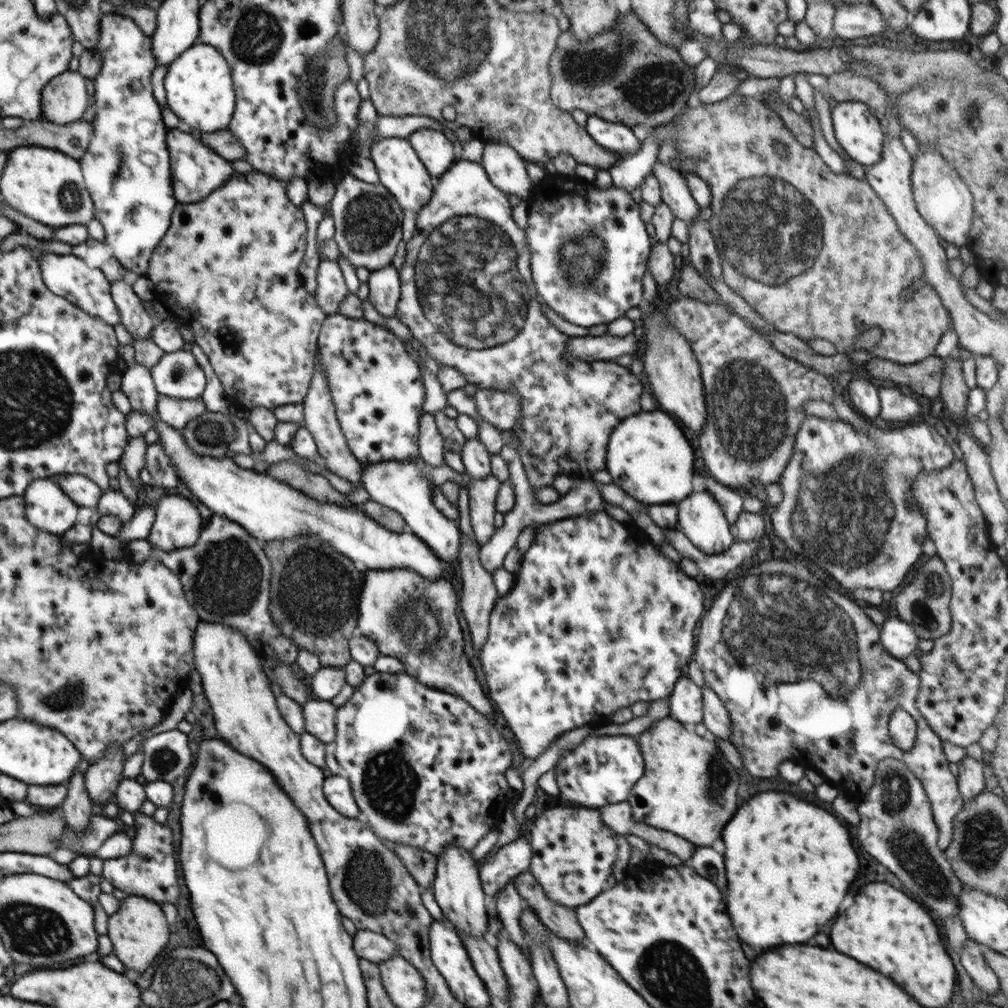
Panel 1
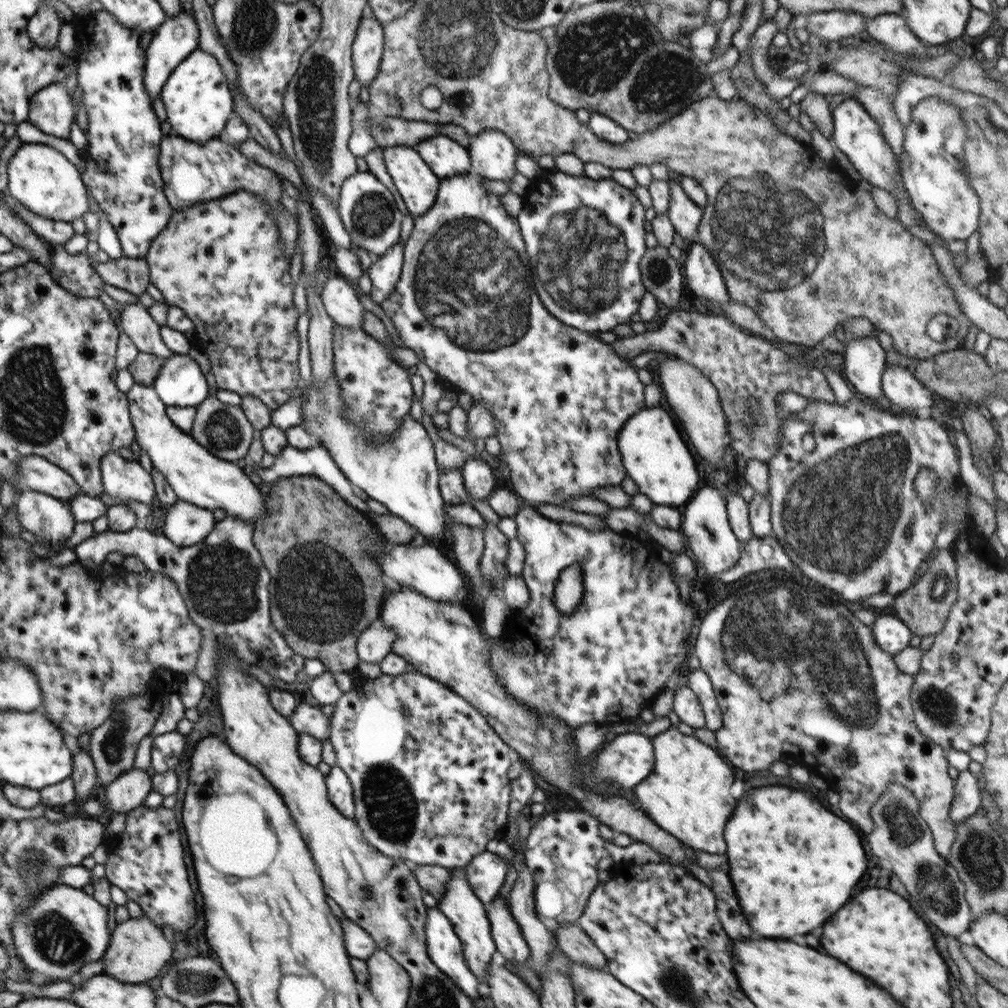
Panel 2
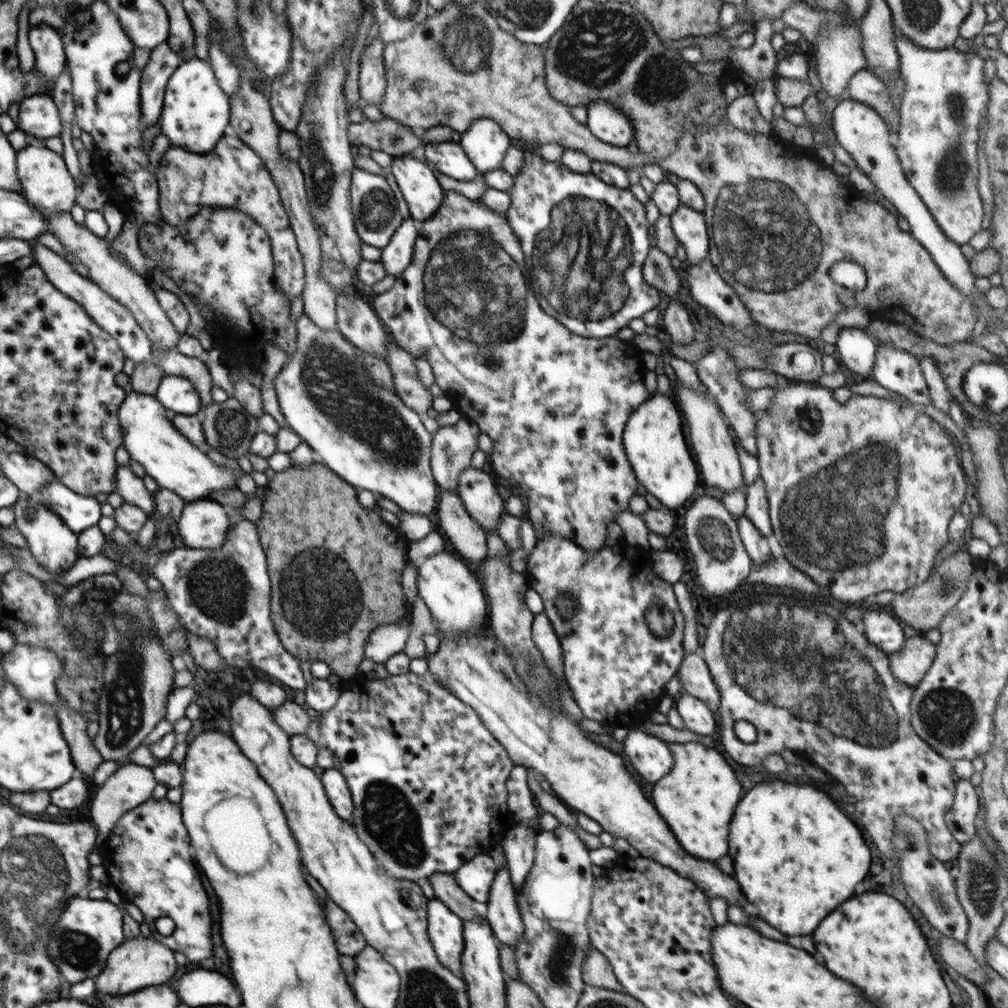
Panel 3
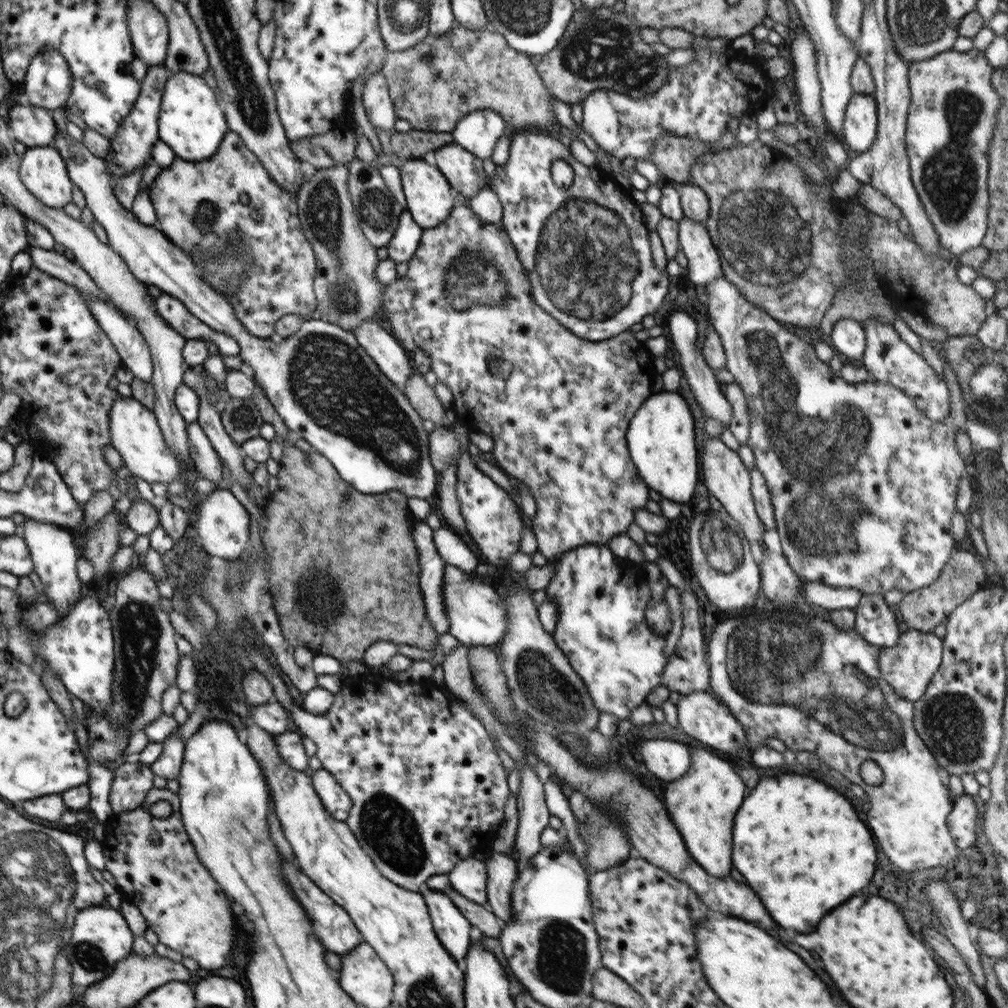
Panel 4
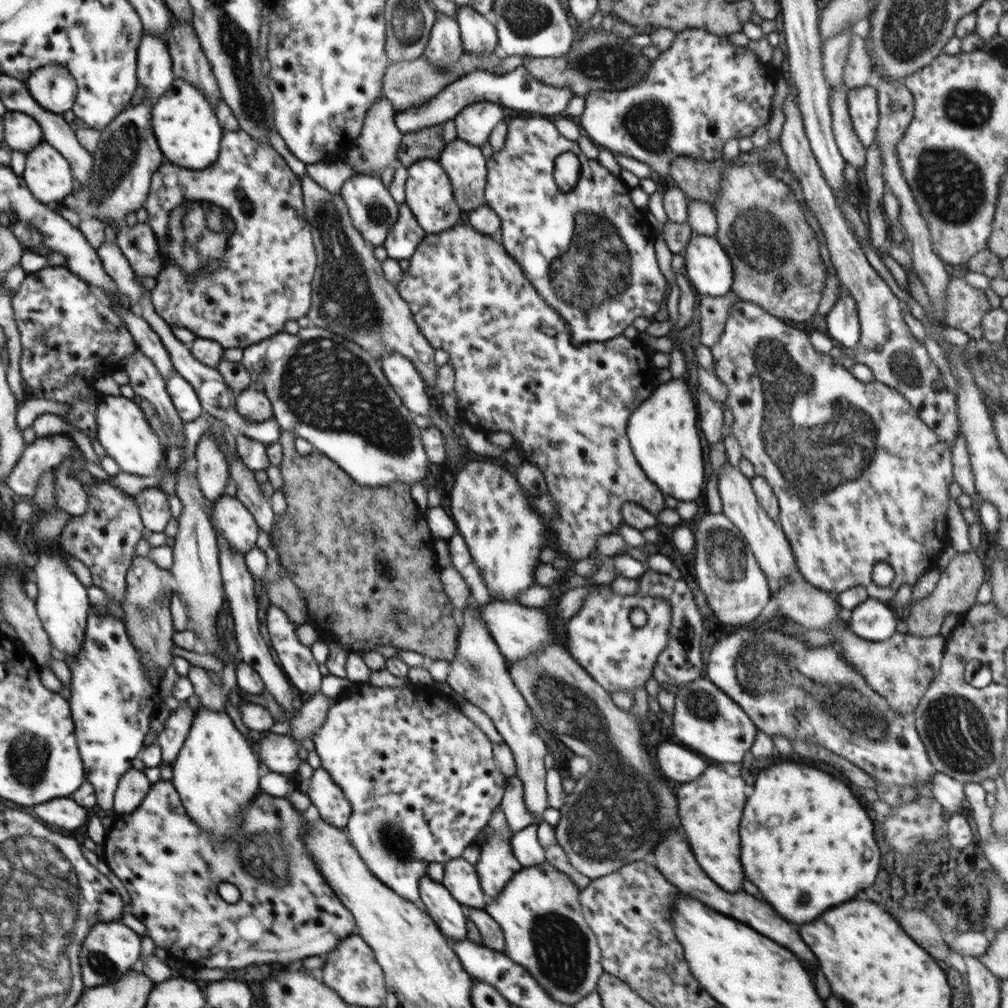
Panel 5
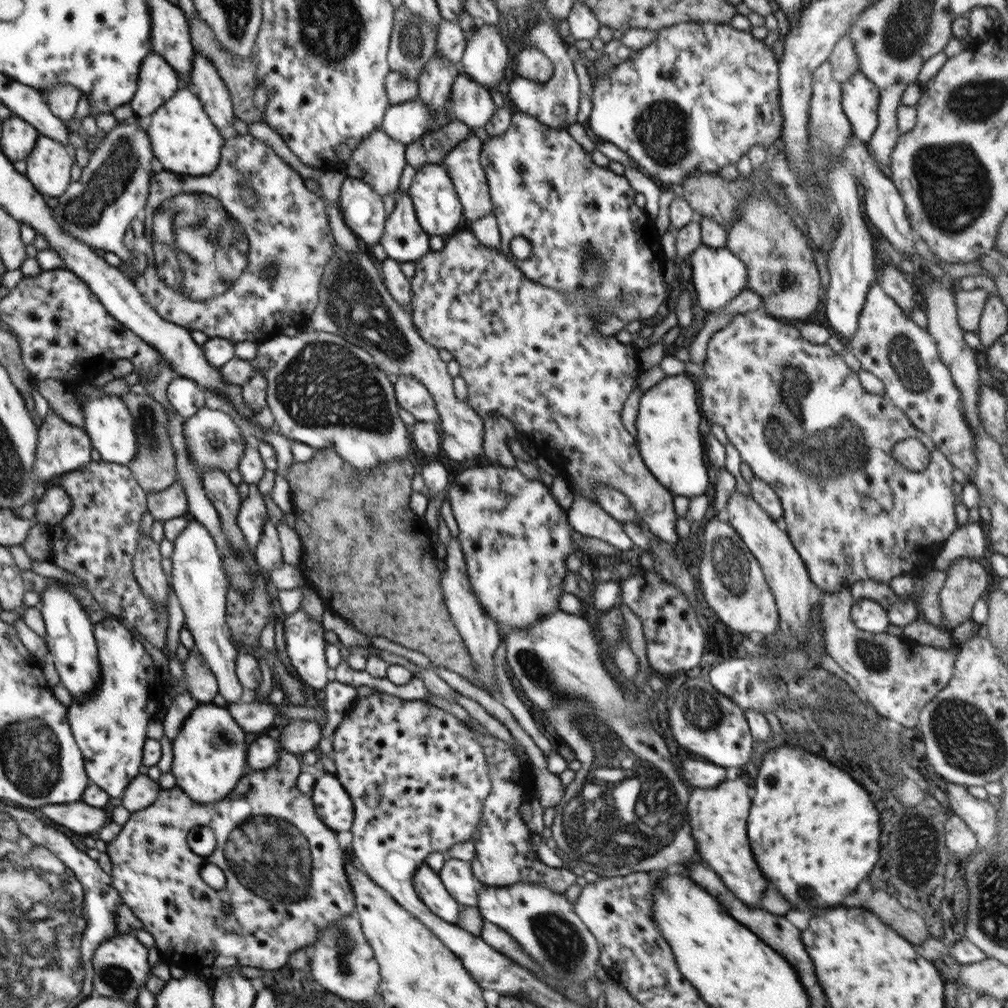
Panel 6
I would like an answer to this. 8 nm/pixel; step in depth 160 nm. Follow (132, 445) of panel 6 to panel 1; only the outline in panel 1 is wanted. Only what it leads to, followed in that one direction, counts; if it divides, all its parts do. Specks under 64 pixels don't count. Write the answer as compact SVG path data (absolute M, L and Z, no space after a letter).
M136 362L129 363L128 368L121 374L120 385L120 389L132 405L132 411L152 417L152 428L158 433L157 442L171 458L176 476L181 479L182 484L185 484L204 506L238 523L261 544L268 544L272 540L288 540L298 535L312 535L312 538L326 542L338 553L347 556L360 568L370 570L409 568L428 580L453 577L434 551L414 533L409 530L392 532L370 518L358 505L340 506L333 502L322 502L268 474L243 469L230 457L195 453L185 443L179 429L172 428L158 417L156 408L159 392L153 383L150 369L145 366Z

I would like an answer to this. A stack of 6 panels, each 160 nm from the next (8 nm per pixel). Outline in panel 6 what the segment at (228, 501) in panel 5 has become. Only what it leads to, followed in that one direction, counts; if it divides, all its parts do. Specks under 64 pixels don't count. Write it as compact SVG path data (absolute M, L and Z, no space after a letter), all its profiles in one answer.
M253 488L246 498L241 499L237 523L243 532L248 549L253 552L261 538L261 530L268 518L268 508L264 495Z

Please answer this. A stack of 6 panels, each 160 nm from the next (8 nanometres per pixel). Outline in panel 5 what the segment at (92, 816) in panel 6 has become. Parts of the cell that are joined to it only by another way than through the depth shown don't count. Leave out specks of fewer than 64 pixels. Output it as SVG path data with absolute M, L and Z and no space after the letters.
M66 797L49 800L48 803L34 806L32 810L34 810L31 812L33 816L38 816L44 822L50 822L54 826L68 828L68 830L76 830L84 826L88 817L91 816L89 810L78 806L70 798L66 800Z

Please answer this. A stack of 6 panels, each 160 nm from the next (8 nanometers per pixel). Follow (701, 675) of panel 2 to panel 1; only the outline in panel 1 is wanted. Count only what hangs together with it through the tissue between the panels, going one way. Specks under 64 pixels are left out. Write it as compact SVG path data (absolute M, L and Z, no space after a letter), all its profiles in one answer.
M708 686L702 689L703 696L703 723L710 736L729 741L732 734L732 721L728 709L720 697Z

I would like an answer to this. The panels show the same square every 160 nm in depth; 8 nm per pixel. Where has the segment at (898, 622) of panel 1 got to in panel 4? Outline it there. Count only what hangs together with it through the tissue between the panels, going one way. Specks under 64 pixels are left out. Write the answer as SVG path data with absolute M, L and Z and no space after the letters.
M863 595L854 611L855 631L874 648L893 647L898 642L898 622L883 595Z

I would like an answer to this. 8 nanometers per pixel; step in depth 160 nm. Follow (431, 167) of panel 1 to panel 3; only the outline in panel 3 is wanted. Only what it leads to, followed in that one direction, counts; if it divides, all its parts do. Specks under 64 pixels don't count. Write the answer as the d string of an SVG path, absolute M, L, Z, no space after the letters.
M459 143L426 144L425 156L432 163L432 167L456 180L468 182L478 176L478 169Z

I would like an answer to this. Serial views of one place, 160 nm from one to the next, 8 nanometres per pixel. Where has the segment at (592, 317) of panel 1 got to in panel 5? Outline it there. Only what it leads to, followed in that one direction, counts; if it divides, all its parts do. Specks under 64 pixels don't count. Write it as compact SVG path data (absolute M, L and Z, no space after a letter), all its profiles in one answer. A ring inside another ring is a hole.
M535 116L525 118L515 118L507 124L507 137L504 146L497 151L493 151L492 156L485 159L487 164L487 183L485 190L485 204L487 204L500 217L500 232L497 238L503 244L503 247L514 257L522 268L522 272L532 286L536 288L540 298L550 306L553 310L559 313L564 319L567 326L570 328L571 337L575 342L605 342L612 338L623 335L625 329L632 325L636 318L644 316L653 316L660 310L666 288L667 282L664 274L658 267L658 260L656 259L656 252L654 251L654 242L657 237L657 226L654 220L646 211L640 210L634 206L629 195L630 189L628 184L624 184L624 180L620 175L613 175L598 160L590 160L583 154L578 142L566 139L558 133L556 125L547 117ZM565 152L573 152L578 156L580 161L580 174L576 184L570 190L563 191L556 184L554 178L554 165L557 156Z

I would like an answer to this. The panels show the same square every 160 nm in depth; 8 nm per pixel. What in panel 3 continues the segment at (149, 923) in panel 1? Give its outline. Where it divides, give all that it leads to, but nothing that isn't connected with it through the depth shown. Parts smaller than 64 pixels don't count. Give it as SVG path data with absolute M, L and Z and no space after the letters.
M137 936L126 938L108 957L105 969L95 978L96 994L130 994L142 990L146 986L158 986L168 982L178 972L178 963L174 959L174 951L164 946L153 937Z

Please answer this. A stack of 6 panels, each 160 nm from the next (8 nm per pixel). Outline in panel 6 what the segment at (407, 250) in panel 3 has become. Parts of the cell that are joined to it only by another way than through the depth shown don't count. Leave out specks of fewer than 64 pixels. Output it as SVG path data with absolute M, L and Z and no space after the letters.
M397 192L394 210L387 216L384 234L379 240L387 256L401 264L405 262L414 263L430 252L430 237L431 235L418 222L418 217L416 216L409 193Z

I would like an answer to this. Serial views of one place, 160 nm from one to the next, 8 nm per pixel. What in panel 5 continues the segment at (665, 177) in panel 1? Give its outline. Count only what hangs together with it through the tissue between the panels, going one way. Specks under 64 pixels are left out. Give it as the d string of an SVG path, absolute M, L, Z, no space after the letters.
M694 233L684 256L687 280L699 296L722 297L731 293L734 281L732 262L716 236Z

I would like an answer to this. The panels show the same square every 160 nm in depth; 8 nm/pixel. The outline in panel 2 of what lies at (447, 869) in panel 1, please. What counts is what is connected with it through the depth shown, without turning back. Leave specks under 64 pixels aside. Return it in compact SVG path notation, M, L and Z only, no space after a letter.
M454 868L450 872L450 881L446 883L446 894L436 906L451 920L455 933L462 943L463 955L467 967L482 984L489 984L487 981L488 969L491 960L497 958L496 945L491 935L491 924L483 902L473 893L468 885L466 872L463 868Z

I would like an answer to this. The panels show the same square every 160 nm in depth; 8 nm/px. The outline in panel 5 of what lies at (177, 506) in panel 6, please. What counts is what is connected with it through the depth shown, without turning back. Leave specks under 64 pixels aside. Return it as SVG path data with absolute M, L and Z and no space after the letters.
M146 487L135 496L146 530L162 532L171 519L168 495L156 487Z

